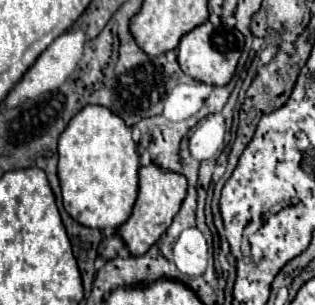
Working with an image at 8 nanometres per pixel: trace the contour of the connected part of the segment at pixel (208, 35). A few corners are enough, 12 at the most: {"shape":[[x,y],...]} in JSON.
{"shape":[[204,22],[180,40],[180,68],[226,86],[246,38]]}

